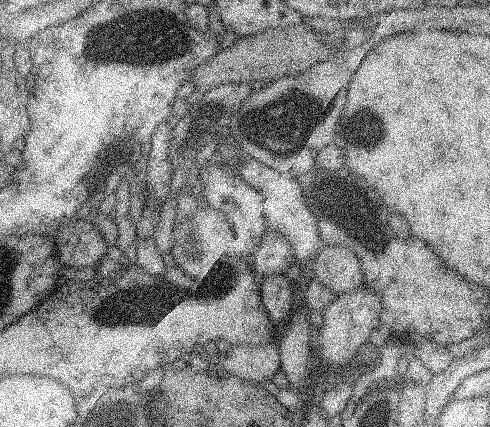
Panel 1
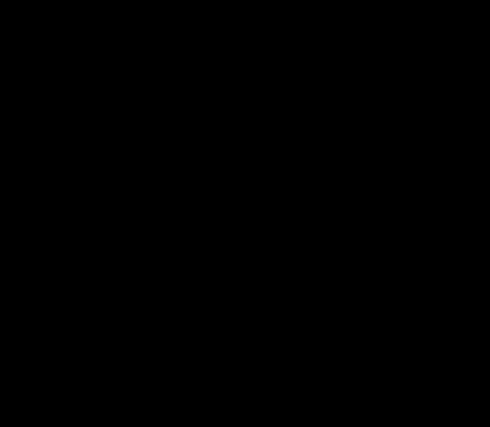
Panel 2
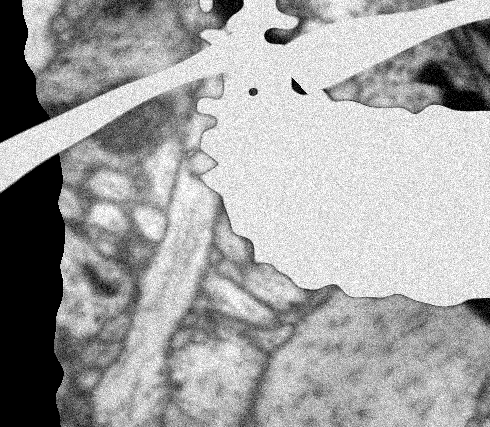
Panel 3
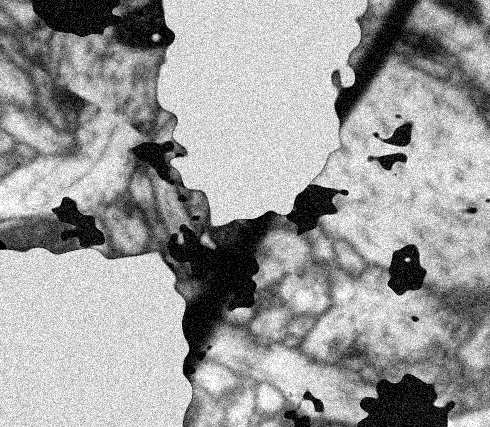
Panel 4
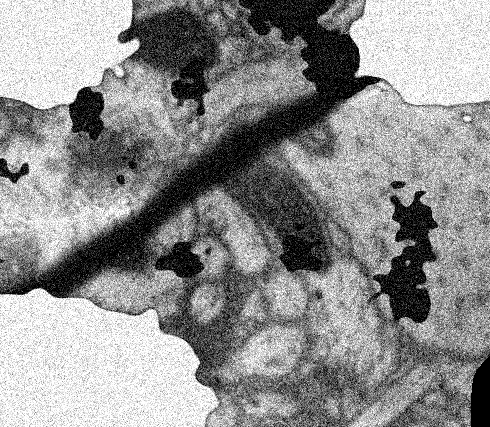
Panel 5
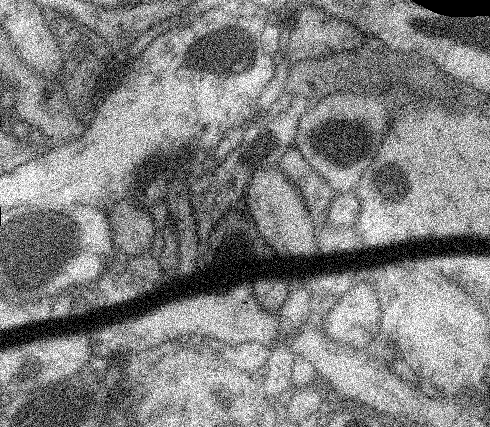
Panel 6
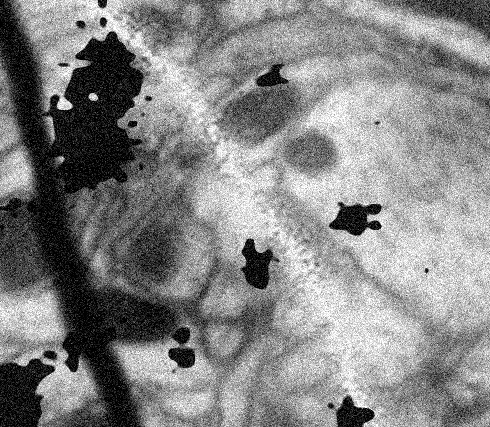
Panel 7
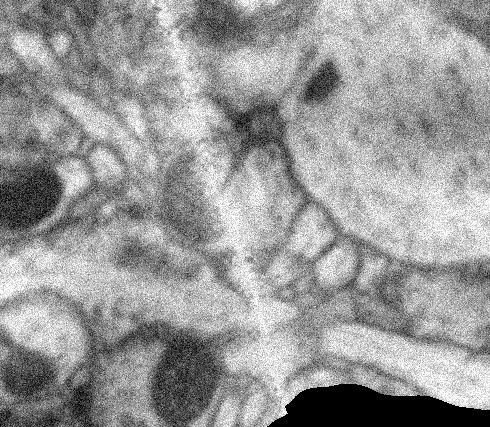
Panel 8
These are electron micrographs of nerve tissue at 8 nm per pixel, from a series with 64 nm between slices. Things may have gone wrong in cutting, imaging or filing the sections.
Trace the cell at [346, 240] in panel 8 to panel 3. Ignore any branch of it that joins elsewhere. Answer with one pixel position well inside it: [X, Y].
[232, 302]

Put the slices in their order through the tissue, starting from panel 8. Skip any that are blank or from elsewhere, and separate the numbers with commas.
8, 3, 4, 6, 7, 1, 5

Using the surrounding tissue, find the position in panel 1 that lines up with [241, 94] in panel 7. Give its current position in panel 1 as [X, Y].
[258, 105]

